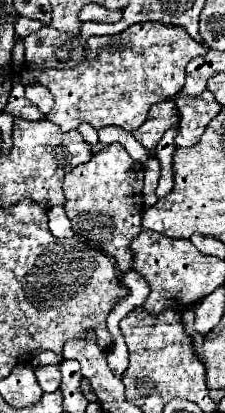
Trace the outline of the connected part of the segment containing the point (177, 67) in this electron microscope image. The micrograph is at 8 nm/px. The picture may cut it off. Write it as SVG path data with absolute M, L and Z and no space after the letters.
M137 23L121 31L119 35L101 35L89 37L83 45L85 59L73 69L37 69L37 71L21 71L21 83L27 87L29 83L39 83L47 87L53 95L53 111L49 111L47 119L59 125L61 131L73 131L81 123L89 123L93 129L101 129L107 125L121 127L125 131L135 131L147 117L151 105L171 99L185 85L185 67L191 59L205 55L207 47L193 41L189 33L181 27L163 25L163 23Z

